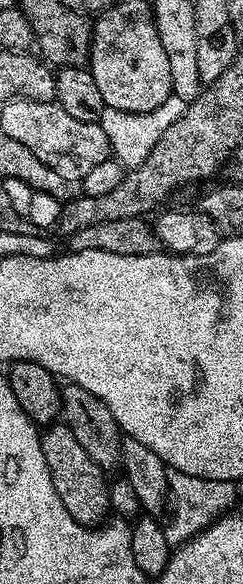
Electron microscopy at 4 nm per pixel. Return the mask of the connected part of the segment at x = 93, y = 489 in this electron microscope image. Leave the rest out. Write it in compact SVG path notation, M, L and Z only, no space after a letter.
M54 423L41 434L44 459L48 463L48 471L52 479L52 487L56 487L56 495L60 495L60 503L64 503L64 511L76 519L76 523L94 527L110 513L110 487L107 474L80 447L76 435L65 423Z

